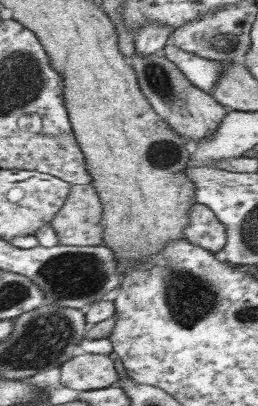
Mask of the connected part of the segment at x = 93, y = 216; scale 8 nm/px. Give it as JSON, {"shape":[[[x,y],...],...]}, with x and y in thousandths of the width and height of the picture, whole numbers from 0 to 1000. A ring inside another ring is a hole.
{"shape":[[[275,456],[256,498],[233,510],[213,539],[198,547],[198,554],[217,564],[225,603],[388,606],[399,571],[395,527],[395,498],[360,456]]]}

